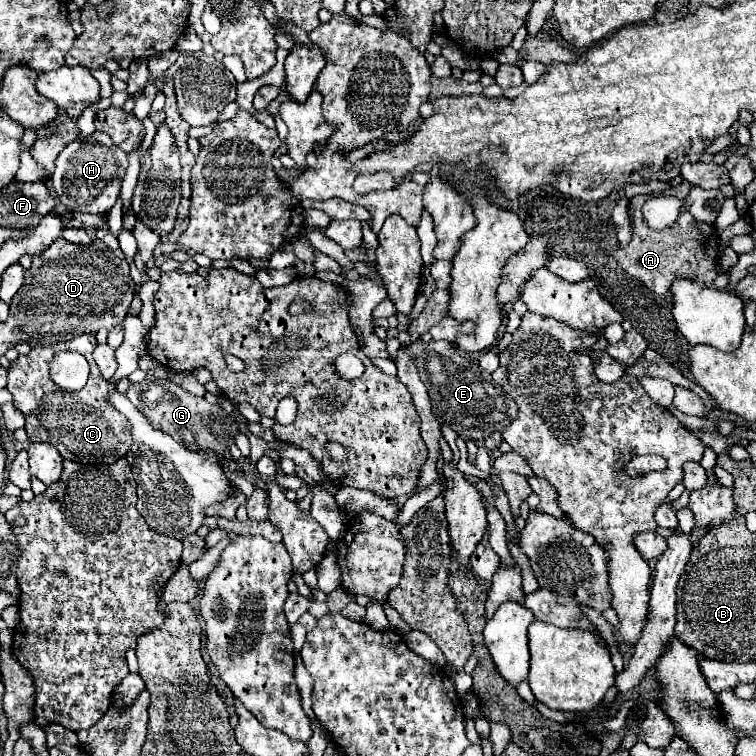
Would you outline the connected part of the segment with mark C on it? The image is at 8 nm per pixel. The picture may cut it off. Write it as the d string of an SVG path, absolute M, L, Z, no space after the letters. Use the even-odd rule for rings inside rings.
M81 334L66 342L45 348L31 348L27 356L19 356L9 366L7 390L13 394L13 404L25 416L25 430L31 442L53 444L65 460L79 464L113 464L123 458L131 448L131 424L107 402L107 382L99 376L91 352L95 350L95 334ZM60 349L81 352L90 364L89 382L79 392L65 392L57 388L47 376L47 364Z

